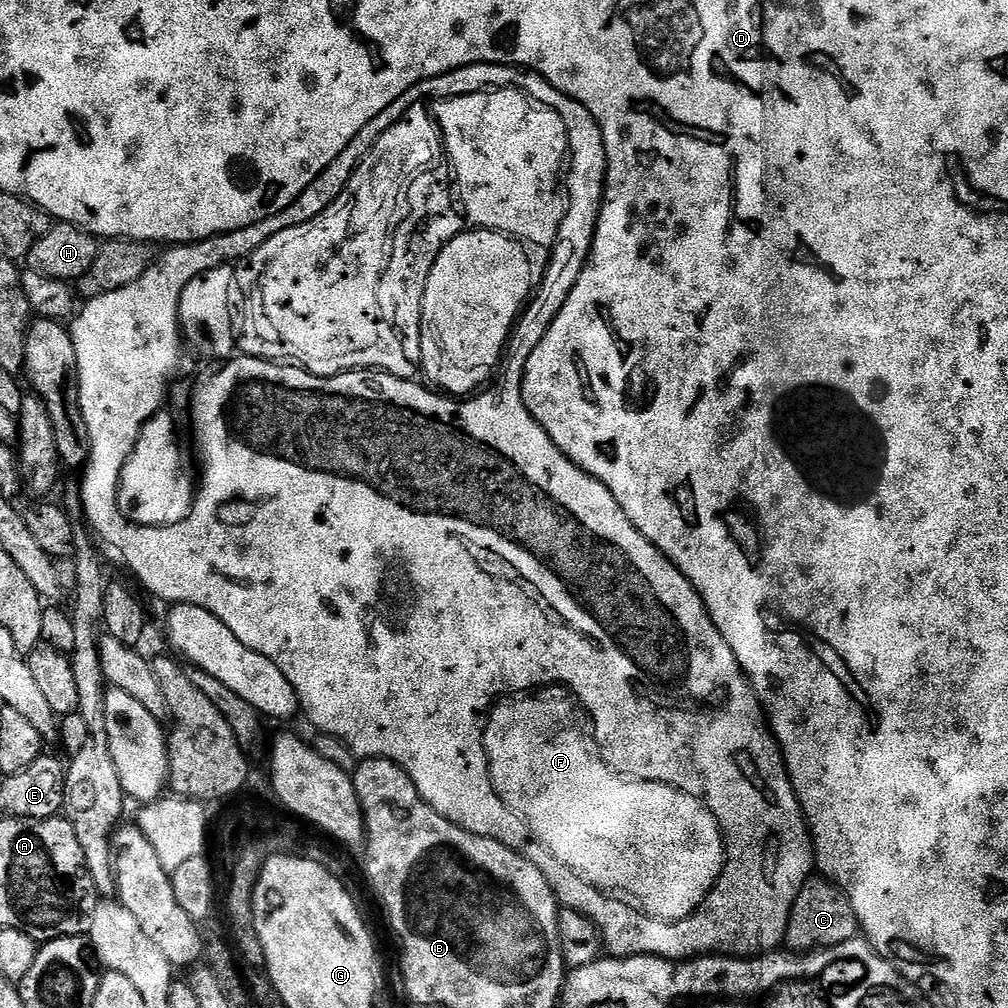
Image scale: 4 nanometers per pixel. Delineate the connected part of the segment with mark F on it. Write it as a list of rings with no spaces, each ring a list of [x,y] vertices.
[[[549,686],[539,689],[535,694],[520,694],[515,698],[504,698],[493,703],[486,716],[484,744],[488,747],[488,768],[492,772],[492,784],[496,787],[496,793],[528,823],[528,828],[531,830],[534,839],[540,844],[544,844],[564,863],[564,872],[572,872],[572,876],[576,876],[576,880],[584,880],[584,884],[588,884],[588,888],[592,888],[592,892],[596,892],[596,896],[603,897],[603,900],[616,900],[616,904],[624,904],[624,908],[628,908],[628,912],[636,912],[636,916],[644,916],[644,920],[656,920],[656,924],[688,924],[688,920],[696,920],[696,916],[700,916],[700,912],[704,912],[704,908],[708,908],[708,900],[712,900],[712,896],[716,896],[716,892],[720,892],[720,888],[724,888],[724,880],[728,880],[728,872],[732,872],[732,862],[724,860],[724,852],[726,853],[725,829],[716,821],[716,815],[709,810],[707,803],[701,800],[700,797],[686,794],[681,788],[676,788],[672,784],[663,784],[660,780],[634,780],[631,776],[625,776],[623,772],[617,772],[605,757],[603,760],[592,749],[587,734],[580,729],[580,720],[576,717],[576,712],[578,713],[577,701],[573,699],[567,687],[564,686]]]

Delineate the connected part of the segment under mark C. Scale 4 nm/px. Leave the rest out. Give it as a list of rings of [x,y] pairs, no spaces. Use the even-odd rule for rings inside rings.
[[[827,878],[816,879],[809,879],[804,885],[796,899],[795,907],[792,908],[792,918],[788,923],[786,944],[796,954],[819,952],[821,948],[833,948],[847,940],[857,939],[861,931],[855,908],[848,901],[847,892]]]

